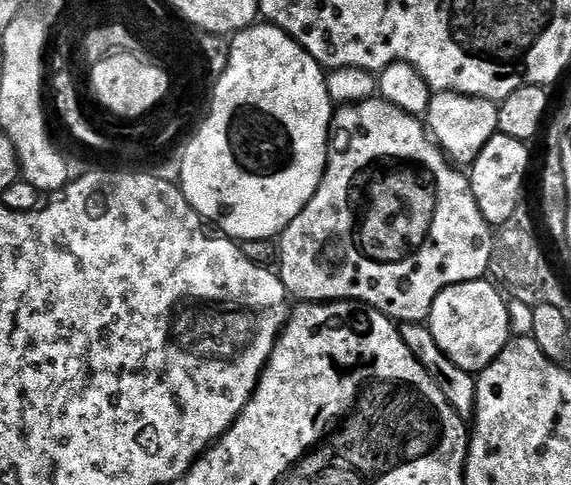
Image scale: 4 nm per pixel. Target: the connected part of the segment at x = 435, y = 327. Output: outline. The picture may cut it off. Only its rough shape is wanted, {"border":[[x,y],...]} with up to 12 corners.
{"border":[[487,278],[438,293],[426,325],[454,365],[479,373],[512,330]]}

